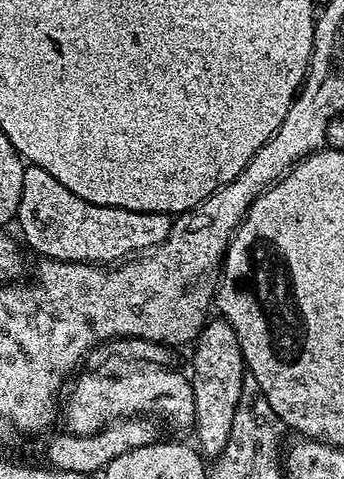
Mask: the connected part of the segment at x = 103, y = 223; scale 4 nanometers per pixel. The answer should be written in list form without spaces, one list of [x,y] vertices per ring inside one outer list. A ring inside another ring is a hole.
[[[33,165],[26,167],[16,216],[21,238],[24,243],[26,238],[25,246],[30,246],[35,256],[99,265],[114,265],[160,245],[168,237],[171,222],[171,216],[160,213],[92,205],[92,201],[76,197],[72,189],[64,189],[52,173]]]

